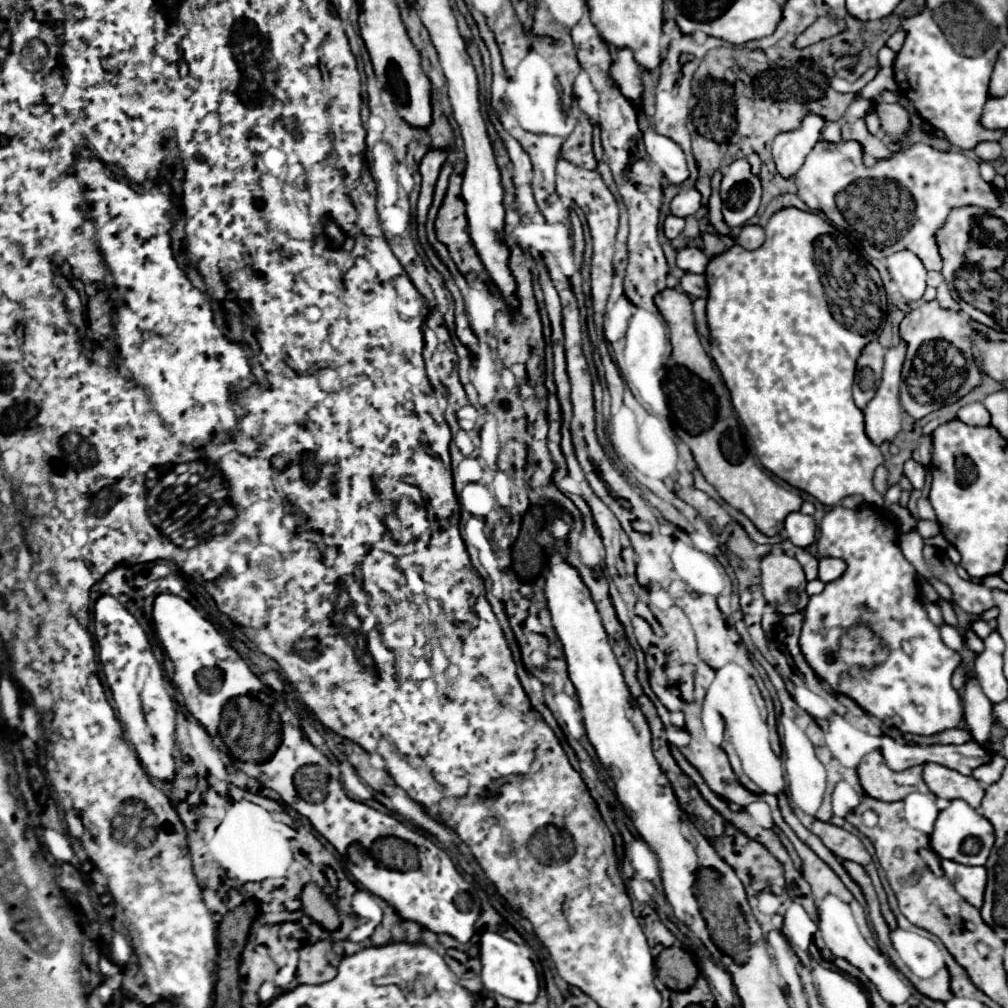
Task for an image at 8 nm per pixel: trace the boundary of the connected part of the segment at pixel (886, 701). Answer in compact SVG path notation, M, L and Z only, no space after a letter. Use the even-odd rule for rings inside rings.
M864 503L858 509L834 507L830 509L822 523L820 523L820 557L840 557L848 563L844 577L828 583L820 595L810 597L810 603L804 611L804 627L800 635L800 649L812 665L812 669L826 679L834 691L854 699L864 711L872 713L874 717L886 721L888 725L898 727L902 733L916 733L916 735L934 735L944 729L952 729L960 725L962 719L962 701L958 691L952 687L952 673L960 665L960 655L944 645L940 637L940 629L928 619L920 593L916 593L916 569L906 561L898 545L900 533L896 525L878 511L874 505ZM868 617L866 627L880 639L884 647L890 651L890 661L874 665L870 669L862 669L856 673L844 671L842 675L842 661L838 657L840 649L839 626L843 621Z

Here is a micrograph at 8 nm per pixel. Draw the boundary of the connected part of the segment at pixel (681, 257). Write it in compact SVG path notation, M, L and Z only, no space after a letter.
M686 247L686 249L678 251L678 257L676 257L678 267L684 269L684 271L688 271L688 273L704 273L708 261L710 259L698 247Z

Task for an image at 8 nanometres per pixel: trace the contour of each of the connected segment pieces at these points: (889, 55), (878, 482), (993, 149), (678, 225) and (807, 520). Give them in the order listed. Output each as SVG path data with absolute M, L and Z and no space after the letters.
M883 46L878 52L878 64L881 66L893 67L897 53L887 46Z
M878 467L876 469L876 473L874 473L874 489L878 491L878 493L886 493L886 477L888 477L888 471L886 471L886 467Z
M986 141L986 143L978 143L978 145L974 147L974 153L976 153L982 161L994 161L994 159L1000 157L1002 149L1000 149L1000 143L990 143L990 141Z
M668 215L666 221L664 221L664 235L666 235L668 239L674 239L674 237L678 237L678 235L682 233L684 225L686 225L686 221L684 221L682 217Z
M800 511L790 513L784 521L784 529L788 533L788 539L796 547L810 547L816 541L816 521L810 515L804 515Z

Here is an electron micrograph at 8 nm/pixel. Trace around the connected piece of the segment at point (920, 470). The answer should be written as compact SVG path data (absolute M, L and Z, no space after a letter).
M908 459L904 463L904 475L910 479L912 487L914 489L922 489L924 485L924 479L926 479L926 467L914 459Z

